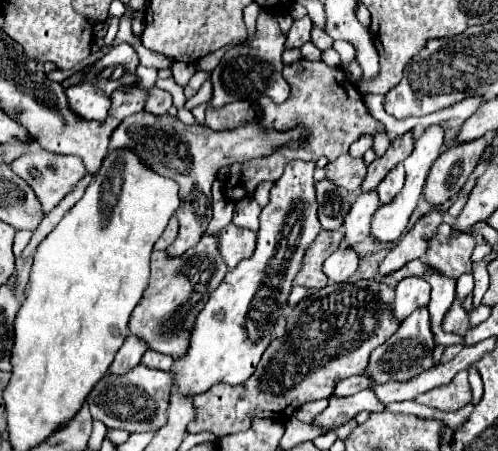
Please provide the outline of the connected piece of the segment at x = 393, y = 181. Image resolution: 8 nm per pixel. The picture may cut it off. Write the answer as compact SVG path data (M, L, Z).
M398 164L398 166L394 166L394 168L386 174L386 178L378 184L378 194L380 194L382 202L384 202L384 204L390 202L390 200L402 190L402 186L404 186L404 166Z

